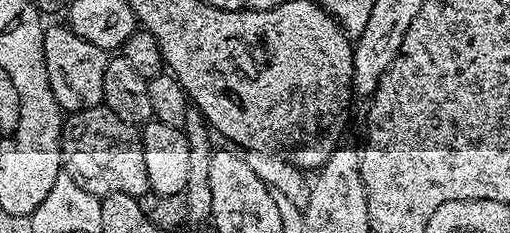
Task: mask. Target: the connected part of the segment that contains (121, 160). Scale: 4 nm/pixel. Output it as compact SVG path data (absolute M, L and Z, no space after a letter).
M106 105L67 115L60 132L60 152L67 173L95 198L103 200L109 194L129 194L143 199L149 193L141 131L128 122L118 120L118 116L114 116Z

